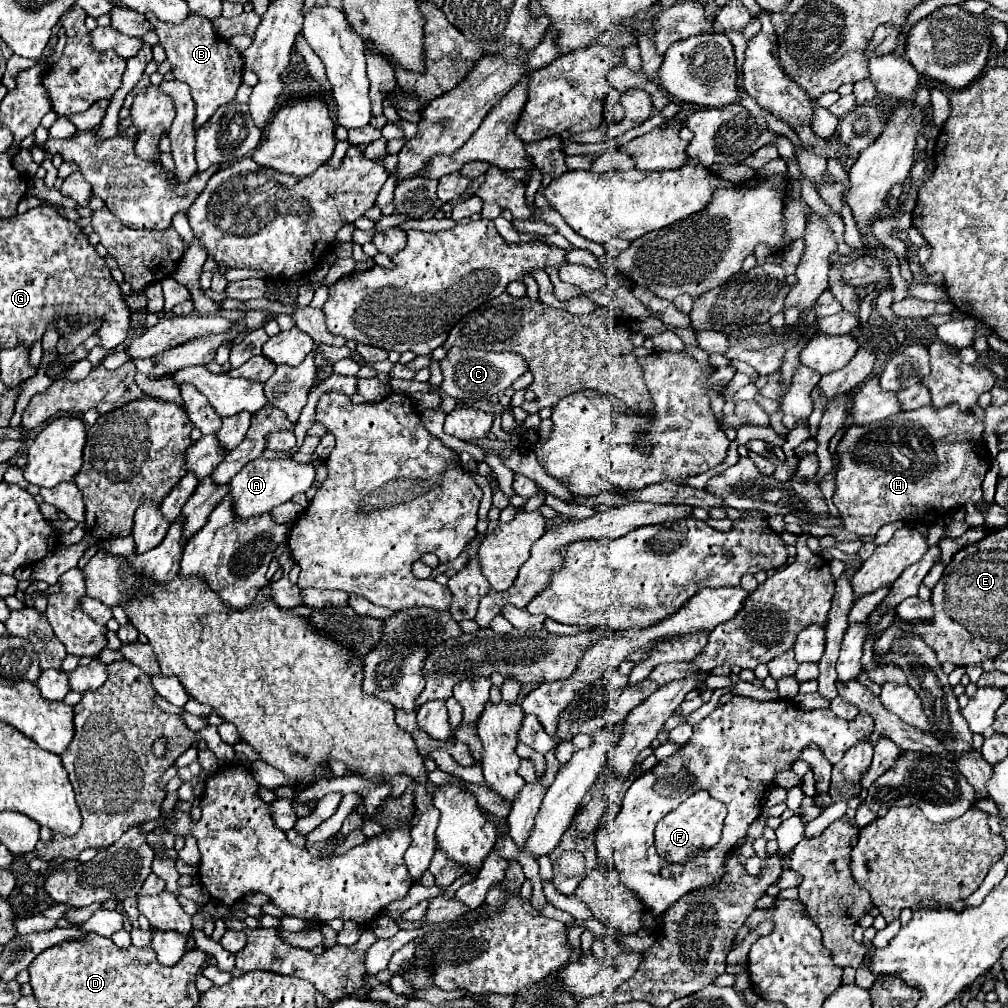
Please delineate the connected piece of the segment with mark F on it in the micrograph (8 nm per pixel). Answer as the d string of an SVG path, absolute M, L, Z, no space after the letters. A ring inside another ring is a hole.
M698 790L688 800L684 800L674 812L666 814L656 826L656 849L660 856L672 862L686 862L698 850L708 850L718 844L722 822L726 818L726 808L718 800L710 798L708 792Z

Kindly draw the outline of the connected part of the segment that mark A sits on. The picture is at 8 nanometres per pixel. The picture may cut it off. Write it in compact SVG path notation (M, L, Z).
M264 458L252 460L250 464L246 464L246 466L230 480L230 496L234 498L234 500L232 500L234 516L240 518L240 520L248 520L248 518L260 516L260 514L264 514L264 512L270 512L272 508L276 508L276 506L288 502L294 494L306 492L306 490L312 486L314 476L316 476L316 470L314 470L310 464L296 464L294 460L264 460Z

